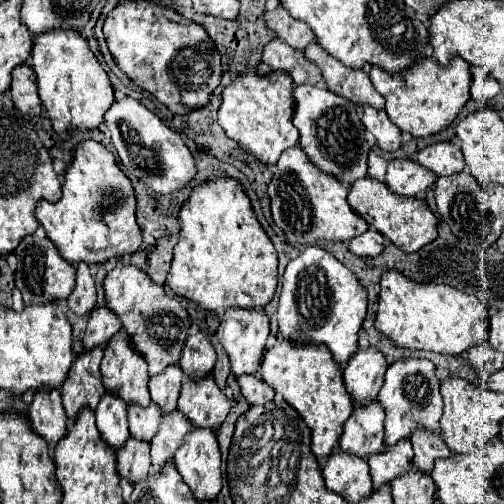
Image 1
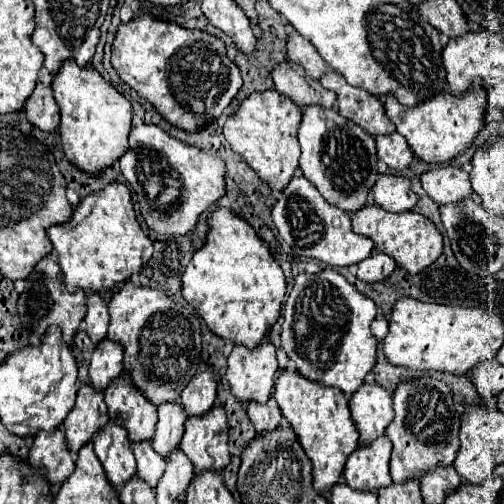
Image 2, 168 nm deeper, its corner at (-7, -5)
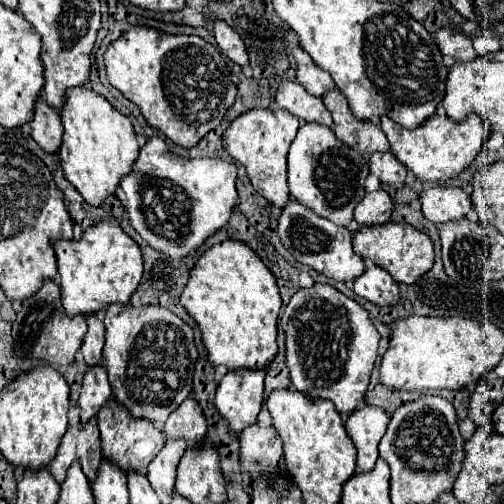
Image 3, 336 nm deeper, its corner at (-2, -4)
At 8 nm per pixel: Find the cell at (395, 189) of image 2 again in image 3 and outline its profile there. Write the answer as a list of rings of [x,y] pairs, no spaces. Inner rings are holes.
[[[385,190],[367,192],[359,206],[353,210],[353,220],[359,226],[375,226],[389,222],[393,210],[393,202]]]

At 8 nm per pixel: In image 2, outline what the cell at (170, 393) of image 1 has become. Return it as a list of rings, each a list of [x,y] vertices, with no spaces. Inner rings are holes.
[[[166,401],[158,407],[158,425],[156,425],[156,435],[154,435],[154,445],[156,451],[168,457],[168,453],[178,447],[180,437],[184,433],[184,421],[186,421],[186,411],[174,401]]]

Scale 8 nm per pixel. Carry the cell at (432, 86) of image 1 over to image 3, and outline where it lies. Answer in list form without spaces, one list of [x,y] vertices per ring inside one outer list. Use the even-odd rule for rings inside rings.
[[[475,112],[467,116],[465,122],[459,122],[459,124],[455,124],[447,116],[435,114],[431,116],[427,124],[423,124],[423,128],[417,128],[417,130],[399,128],[399,124],[383,116],[381,130],[385,132],[391,144],[391,152],[395,154],[395,158],[407,170],[411,170],[415,178],[419,178],[421,182],[449,182],[451,178],[459,176],[483,152],[485,140],[489,136],[489,126],[483,124],[483,118],[475,116]]]

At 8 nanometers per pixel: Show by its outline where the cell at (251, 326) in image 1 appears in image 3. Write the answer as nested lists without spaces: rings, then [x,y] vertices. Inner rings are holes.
[[[227,372],[215,394],[215,408],[229,424],[231,436],[257,422],[263,402],[265,372]]]

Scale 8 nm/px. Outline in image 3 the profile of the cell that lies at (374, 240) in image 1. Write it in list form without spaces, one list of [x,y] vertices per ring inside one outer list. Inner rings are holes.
[[[369,264],[363,276],[353,282],[353,292],[375,306],[397,306],[399,304],[399,286],[397,282],[383,272],[383,268]]]

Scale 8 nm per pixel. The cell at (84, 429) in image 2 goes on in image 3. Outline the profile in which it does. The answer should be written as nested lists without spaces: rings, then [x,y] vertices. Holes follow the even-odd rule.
[[[89,420],[87,424],[77,424],[75,428],[67,430],[67,434],[61,440],[55,460],[49,464],[51,476],[59,484],[63,484],[65,474],[75,460],[79,460],[87,480],[93,482],[97,478],[95,472],[99,470],[99,464],[101,464],[97,420]]]

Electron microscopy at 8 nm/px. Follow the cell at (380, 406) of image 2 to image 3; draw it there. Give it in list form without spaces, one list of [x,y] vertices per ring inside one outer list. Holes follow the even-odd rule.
[[[361,404],[347,420],[345,428],[357,448],[357,470],[371,472],[377,460],[377,446],[389,424],[389,414],[381,408]]]

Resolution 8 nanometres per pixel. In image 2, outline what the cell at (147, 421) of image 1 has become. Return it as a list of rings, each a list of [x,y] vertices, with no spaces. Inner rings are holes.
[[[152,439],[132,443],[132,451],[134,451],[136,463],[138,463],[138,471],[136,473],[140,477],[144,477],[144,481],[148,481],[154,487],[158,483],[158,479],[162,477],[162,473],[164,473],[164,467],[166,467],[164,457],[154,451]]]

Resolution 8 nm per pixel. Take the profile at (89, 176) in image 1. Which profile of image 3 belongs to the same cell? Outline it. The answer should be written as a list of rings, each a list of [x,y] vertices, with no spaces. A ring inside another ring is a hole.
[[[115,220],[91,226],[83,232],[81,242],[55,242],[61,300],[67,316],[89,316],[105,310],[109,304],[129,304],[143,274],[141,248],[121,230]]]

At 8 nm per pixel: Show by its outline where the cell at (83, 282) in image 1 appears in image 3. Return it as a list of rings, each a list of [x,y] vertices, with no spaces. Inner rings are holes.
[[[101,318],[87,320],[87,326],[89,326],[89,330],[87,330],[83,346],[81,346],[81,356],[87,366],[97,366],[101,362],[101,350],[105,344],[105,328],[103,328]]]

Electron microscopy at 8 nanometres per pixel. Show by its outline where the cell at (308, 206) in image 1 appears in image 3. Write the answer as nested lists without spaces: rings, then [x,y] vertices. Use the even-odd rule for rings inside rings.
[[[295,200],[289,202],[281,212],[279,236],[283,246],[291,252],[291,256],[297,262],[321,272],[323,276],[335,282],[349,282],[365,272],[363,258],[355,256],[351,248],[351,234],[347,232],[347,228],[339,228],[329,220],[323,220],[321,216],[307,212],[307,208],[303,208],[301,204],[295,204]]]

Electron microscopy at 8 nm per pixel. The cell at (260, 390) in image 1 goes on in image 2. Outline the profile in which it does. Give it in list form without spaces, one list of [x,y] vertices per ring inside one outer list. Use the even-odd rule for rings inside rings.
[[[250,401],[248,403],[248,417],[256,427],[256,433],[264,433],[268,429],[276,429],[276,425],[282,423],[282,413],[278,407],[272,407],[268,403]]]

